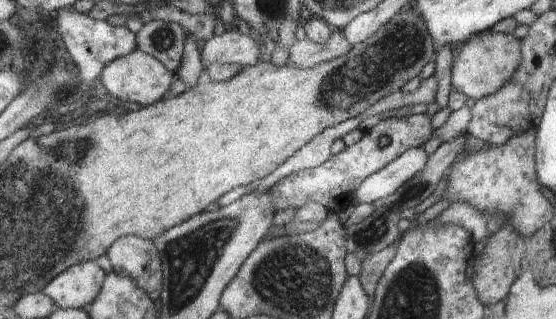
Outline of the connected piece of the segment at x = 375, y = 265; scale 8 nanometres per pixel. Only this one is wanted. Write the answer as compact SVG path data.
M397 243L388 248L384 248L380 252L368 254L364 259L361 259L362 270L357 277L370 302L373 300L378 281L382 278L386 266L396 256L396 250L398 250Z

